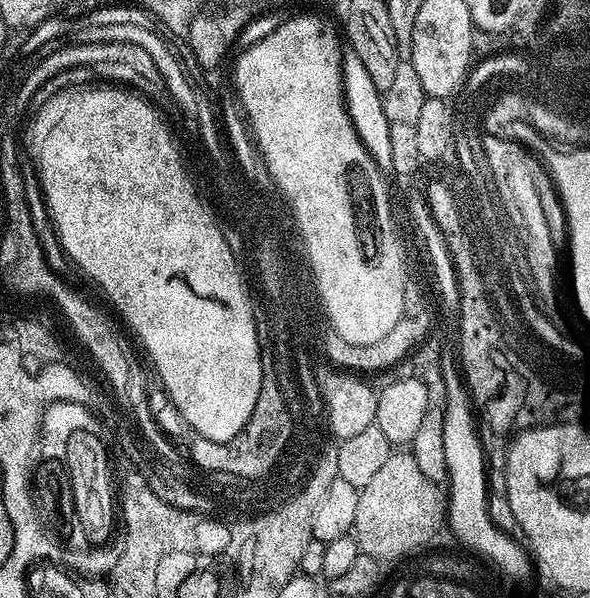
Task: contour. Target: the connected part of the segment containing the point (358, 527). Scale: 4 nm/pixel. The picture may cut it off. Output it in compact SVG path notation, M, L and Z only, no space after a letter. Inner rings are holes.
M391 453L390 459L372 476L369 484L358 492L356 504L356 520L354 521L353 536L358 541L358 549L363 554L377 558L379 563L402 560L402 552L411 550L411 547L422 543L436 525L443 525L448 514L448 498L443 491L434 490L430 483L426 482L425 474L416 465L413 453Z

